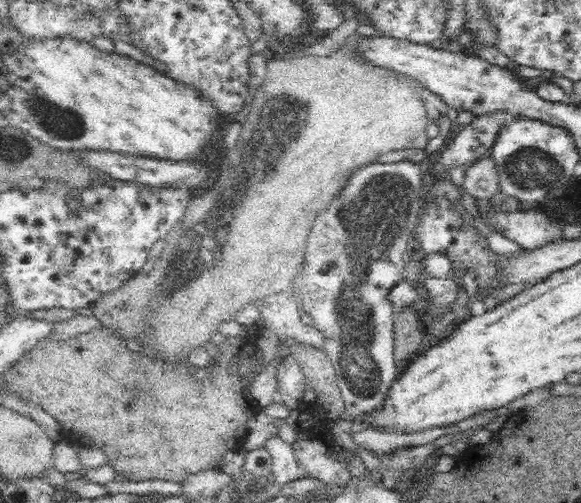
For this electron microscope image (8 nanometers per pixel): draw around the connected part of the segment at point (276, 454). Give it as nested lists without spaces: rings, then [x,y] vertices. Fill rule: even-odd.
[[[277,436],[270,437],[266,446],[272,452],[272,469],[278,486],[283,487],[285,483],[296,481],[296,479],[312,479],[312,473],[296,458],[292,445],[283,442]]]

